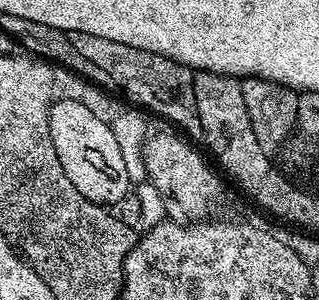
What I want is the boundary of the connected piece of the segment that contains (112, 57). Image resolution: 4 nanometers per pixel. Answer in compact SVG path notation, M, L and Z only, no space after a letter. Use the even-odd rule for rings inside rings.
M72 32L72 42L82 56L88 56L93 64L109 72L109 77L117 80L117 84L125 84L124 95L128 99L131 98L135 103L174 120L179 127L190 132L190 137L203 136L203 127L200 125L195 104L194 69L175 60L169 60L157 52L127 46L123 42L111 42L107 38L99 38L86 32Z

